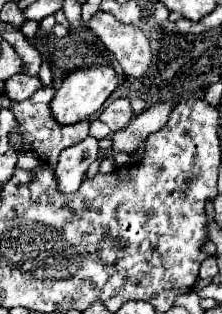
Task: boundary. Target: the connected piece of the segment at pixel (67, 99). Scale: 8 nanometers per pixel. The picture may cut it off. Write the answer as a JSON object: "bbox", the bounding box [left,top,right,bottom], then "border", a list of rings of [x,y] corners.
{"bbox":[51,67,119,125],"border":[[[93,67],[93,69],[79,69],[79,71],[69,73],[63,79],[61,87],[57,89],[55,99],[51,101],[53,117],[61,125],[73,125],[73,123],[93,117],[101,109],[101,105],[107,101],[107,97],[115,91],[117,83],[119,83],[119,77],[113,67]]]}

